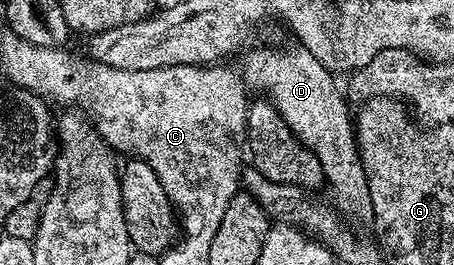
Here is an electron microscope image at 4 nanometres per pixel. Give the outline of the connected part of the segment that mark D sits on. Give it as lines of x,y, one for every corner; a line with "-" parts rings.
302,46
295,48
255,48
243,60
241,71
248,89
255,88
266,99
270,100
285,122
295,131
295,136
307,148
317,154
323,167
323,179
336,192
334,203
340,212
351,216
371,216
371,195
367,181
367,167
363,165
363,158
359,154
359,141
357,139
357,124
353,119
353,108
345,95
341,84
338,84
336,73
331,72
321,62
315,60
309,50

